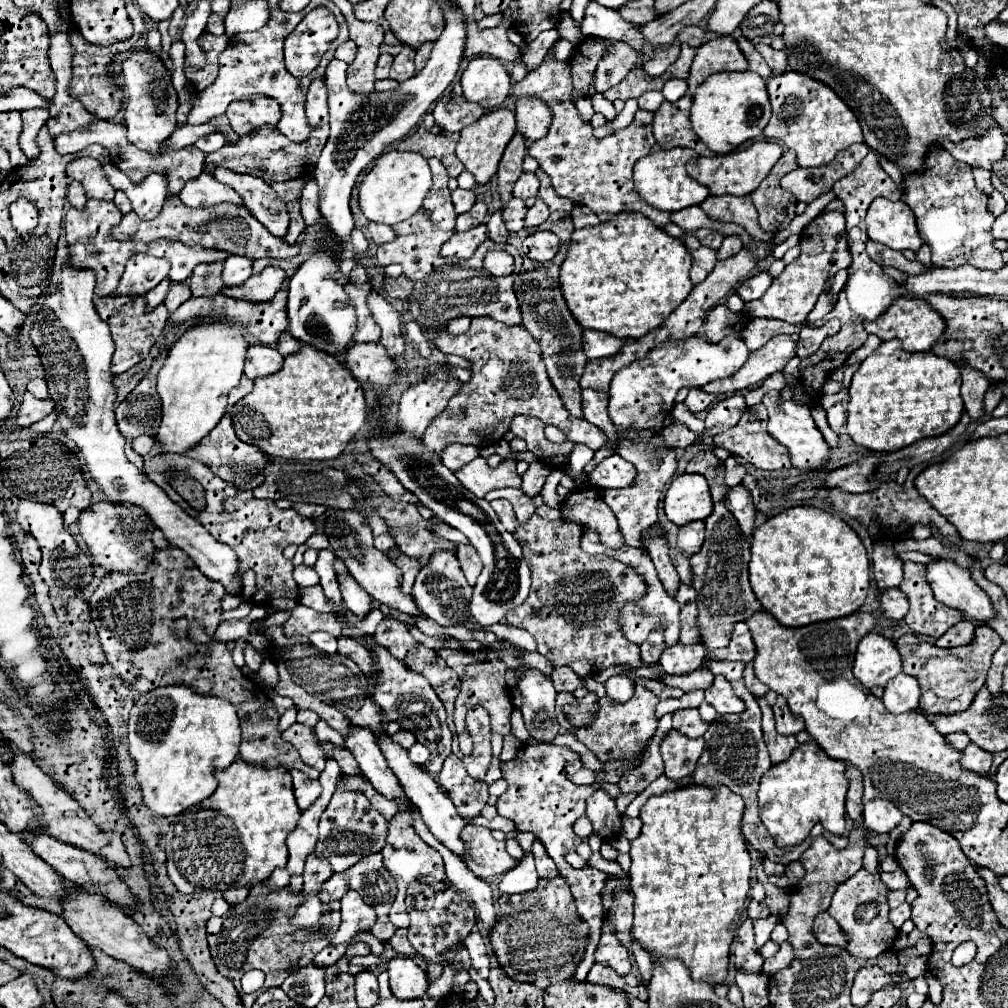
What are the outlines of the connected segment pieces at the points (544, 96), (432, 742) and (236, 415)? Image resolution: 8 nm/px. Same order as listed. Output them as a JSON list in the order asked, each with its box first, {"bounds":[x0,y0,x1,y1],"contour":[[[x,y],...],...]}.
[{"bounds":[514,59,672,227],"contour":[[[544,59],[542,65],[526,73],[526,77],[514,85],[514,95],[516,97],[538,97],[552,111],[552,123],[550,123],[548,135],[532,143],[528,147],[528,153],[546,171],[546,175],[552,181],[554,191],[560,197],[566,197],[574,201],[576,205],[590,207],[600,217],[600,221],[606,221],[620,211],[638,211],[646,215],[650,221],[654,221],[654,225],[658,227],[664,227],[670,223],[672,213],[646,205],[636,193],[634,183],[632,183],[634,163],[640,157],[648,155],[652,145],[656,143],[652,135],[652,113],[650,111],[638,109],[634,121],[626,129],[616,131],[604,139],[596,139],[592,135],[592,127],[580,119],[576,107],[570,103],[572,79],[570,79],[568,65],[556,59]]]},{"bounds":[362,635,452,775],"contour":[[[364,635],[362,641],[372,651],[374,663],[378,667],[378,671],[374,675],[374,693],[370,695],[370,699],[382,709],[382,713],[388,721],[396,721],[402,729],[408,729],[410,733],[414,733],[414,737],[430,749],[430,759],[426,763],[426,771],[432,775],[438,775],[444,759],[452,753],[450,751],[452,733],[446,725],[446,709],[444,709],[442,701],[434,693],[432,685],[424,679],[424,675],[412,671],[400,659],[396,659],[386,647],[378,645],[374,635]]]},{"bounds":[230,345,368,459],"contour":[[[304,345],[298,353],[286,355],[282,371],[258,377],[254,383],[256,385],[252,393],[230,407],[232,425],[236,435],[244,443],[260,447],[272,459],[336,459],[344,451],[348,441],[354,439],[354,435],[360,431],[368,417],[368,405],[360,381],[354,379],[354,375],[350,375],[350,371],[338,359],[332,359],[332,355],[318,351],[312,345]]]}]

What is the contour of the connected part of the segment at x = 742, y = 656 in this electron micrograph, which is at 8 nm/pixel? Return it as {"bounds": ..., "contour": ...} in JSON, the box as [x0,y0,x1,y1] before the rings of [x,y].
{"bounds":[712,623,756,663],"contour":[[[734,623],[734,631],[732,631],[732,639],[730,645],[720,649],[720,651],[712,651],[716,655],[716,659],[728,659],[728,661],[744,661],[750,663],[756,655],[754,651],[754,643],[750,637],[750,629],[746,623]]]}

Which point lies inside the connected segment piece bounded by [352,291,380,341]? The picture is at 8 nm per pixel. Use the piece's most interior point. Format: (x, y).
(366, 330)

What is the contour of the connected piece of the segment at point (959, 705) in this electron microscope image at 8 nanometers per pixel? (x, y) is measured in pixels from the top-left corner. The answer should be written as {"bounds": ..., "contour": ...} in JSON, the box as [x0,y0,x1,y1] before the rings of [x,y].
{"bounds":[896,625,1000,713],"contour":[[[978,625],[974,631],[974,639],[968,645],[960,647],[938,647],[930,641],[924,641],[920,635],[908,633],[896,639],[896,647],[902,655],[904,673],[914,675],[920,683],[922,697],[920,697],[920,709],[928,713],[958,713],[968,709],[974,695],[982,689],[986,673],[992,663],[994,651],[1000,647],[1000,637],[994,633],[994,629],[986,625]]]}

